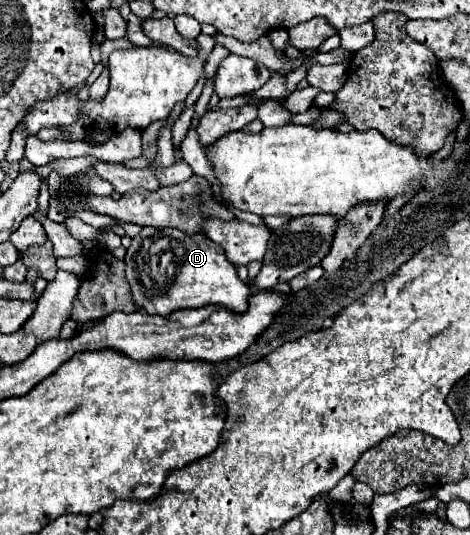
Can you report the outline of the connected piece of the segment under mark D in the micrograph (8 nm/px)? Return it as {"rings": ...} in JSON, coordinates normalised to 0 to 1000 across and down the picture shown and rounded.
{"rings":[[[302,424],[302,432],[281,447],[281,458],[268,469],[268,521],[281,536],[281,555],[298,578],[306,578],[319,589],[362,589],[379,578],[417,578],[434,570],[477,570],[494,574],[494,581],[519,581],[528,574],[532,536],[511,525],[502,499],[485,492],[477,465],[468,458],[451,454],[434,436],[400,439],[379,428],[332,428],[332,424]]]}

